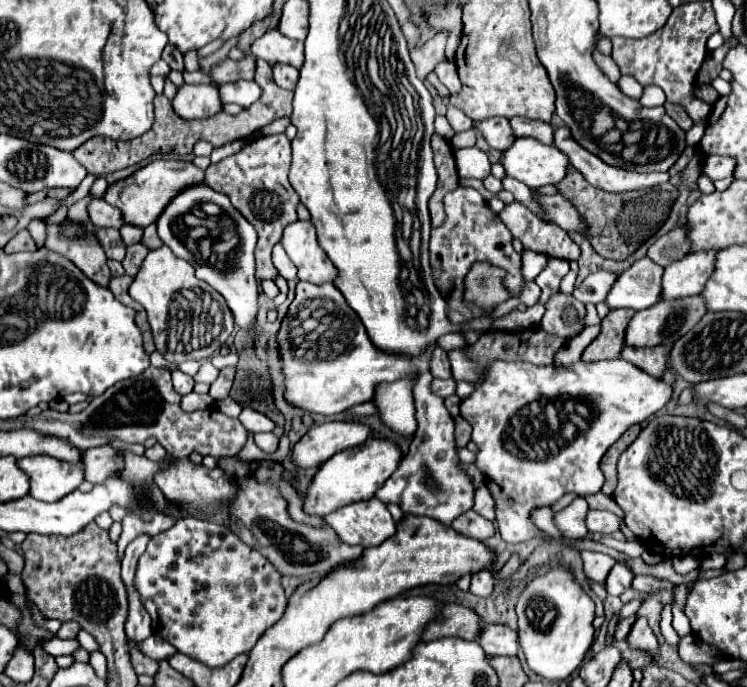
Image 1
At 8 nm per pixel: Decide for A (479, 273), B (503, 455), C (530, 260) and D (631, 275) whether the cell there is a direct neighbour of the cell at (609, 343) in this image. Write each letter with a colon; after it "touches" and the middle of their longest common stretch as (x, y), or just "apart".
A: apart
B: touches (599, 360)
C: apart
D: touches (625, 307)

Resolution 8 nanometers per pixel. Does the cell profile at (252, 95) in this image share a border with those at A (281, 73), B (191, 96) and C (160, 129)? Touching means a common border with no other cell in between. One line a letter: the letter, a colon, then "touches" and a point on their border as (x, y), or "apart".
A: apart
B: touches (219, 95)
C: touches (258, 97)

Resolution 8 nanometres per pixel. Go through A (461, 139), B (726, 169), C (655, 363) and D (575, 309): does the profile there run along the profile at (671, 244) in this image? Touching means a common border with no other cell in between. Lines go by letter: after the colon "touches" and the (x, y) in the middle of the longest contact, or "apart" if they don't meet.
A: apart
B: apart
C: apart
D: apart

